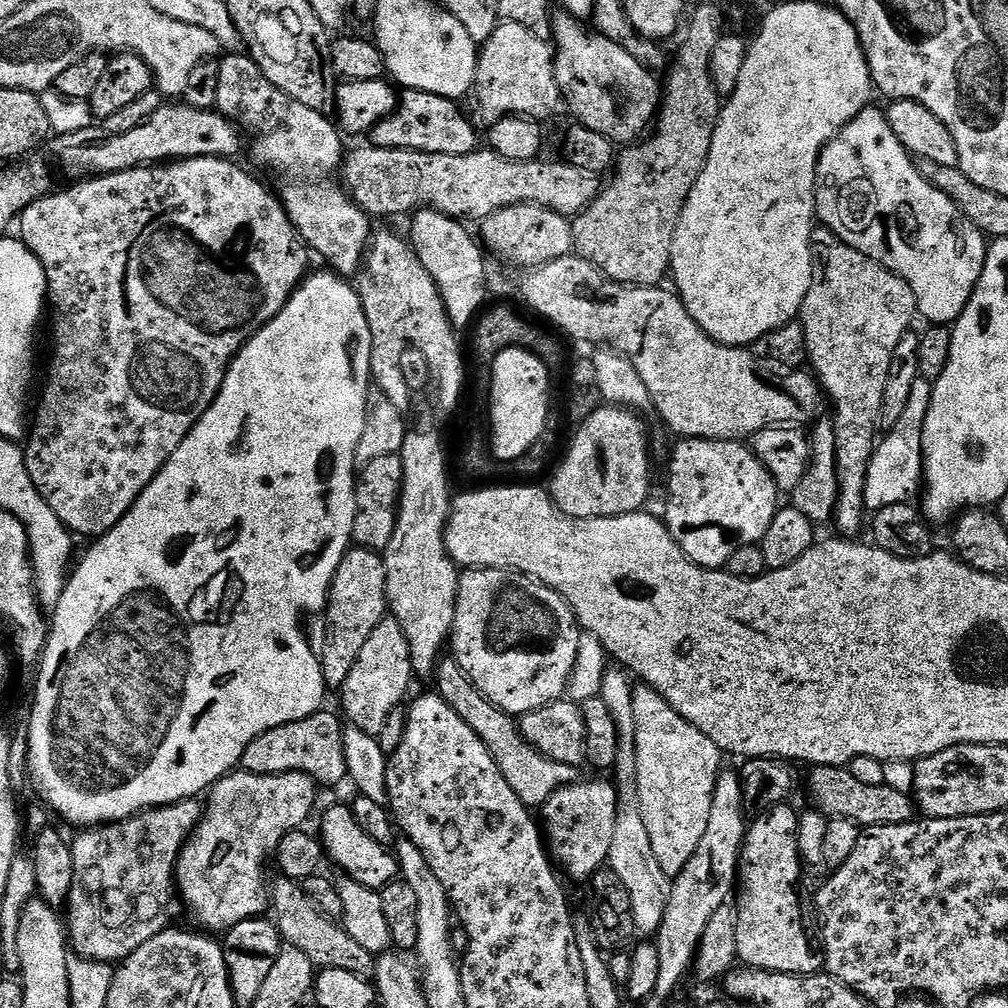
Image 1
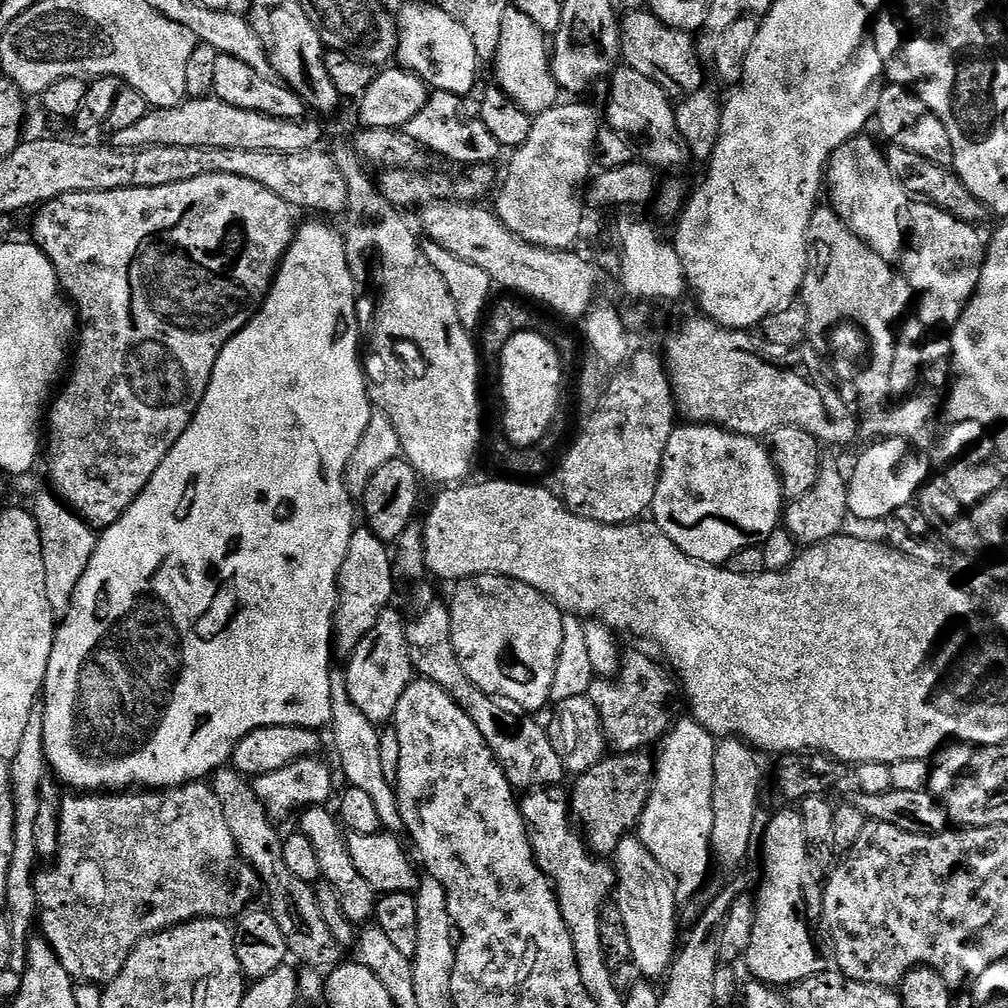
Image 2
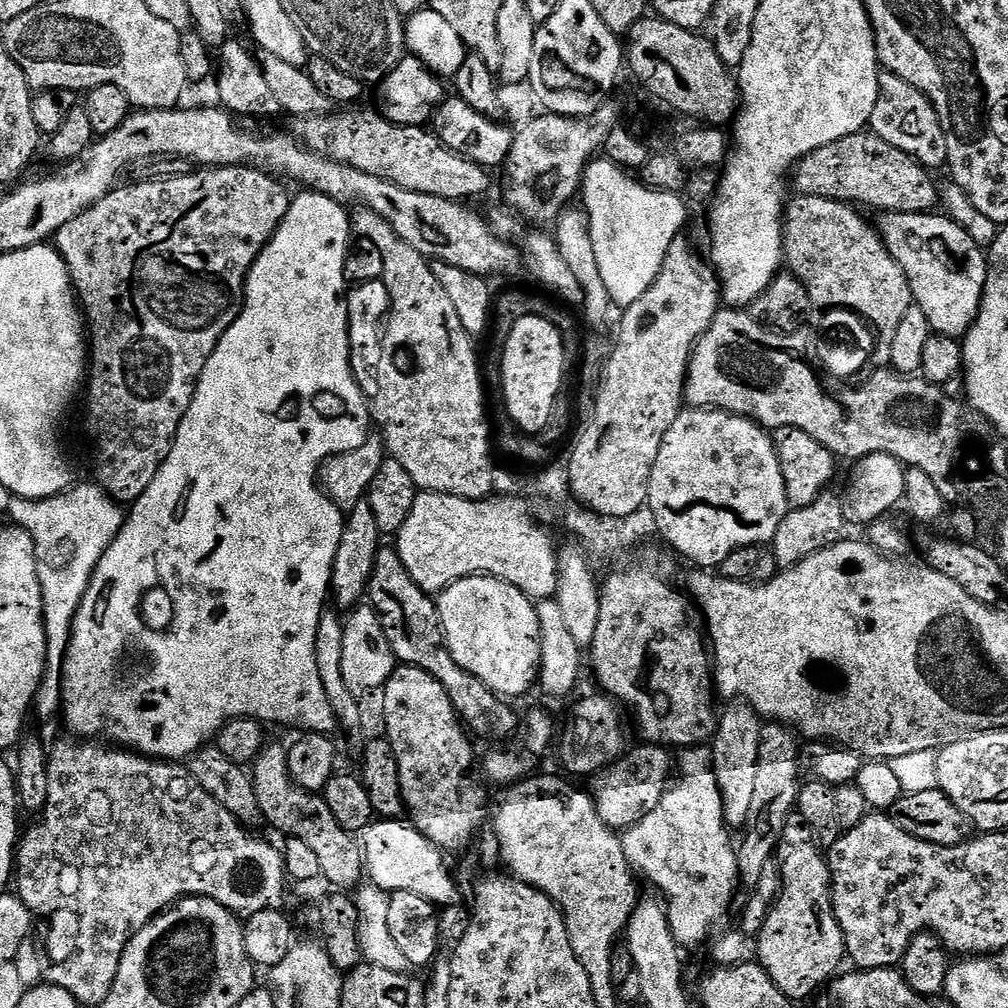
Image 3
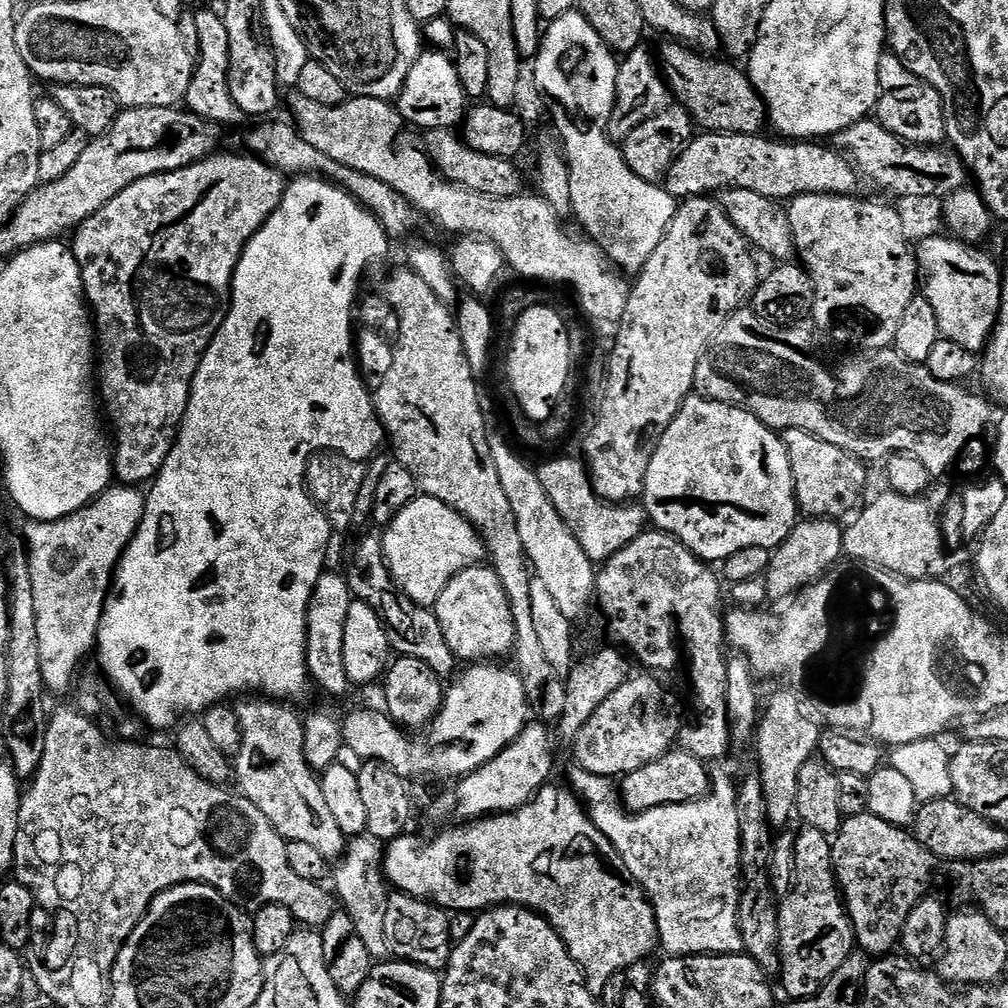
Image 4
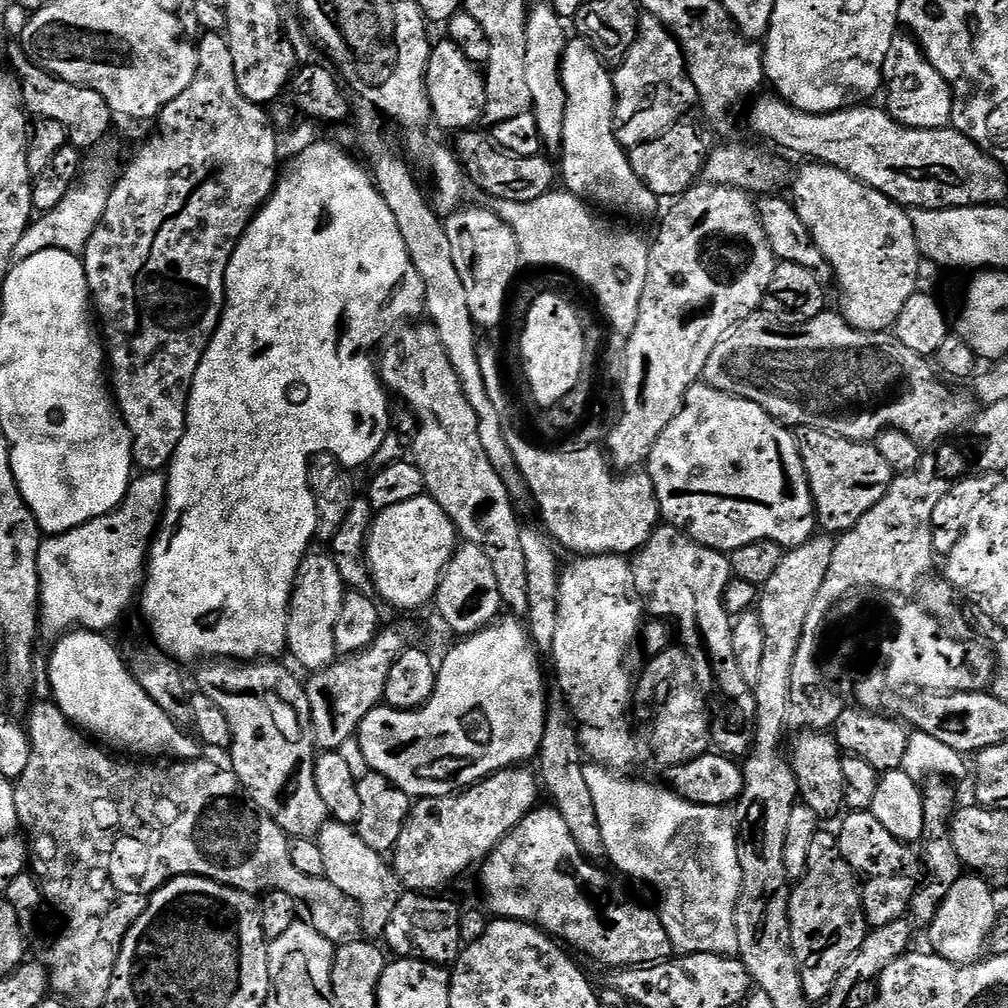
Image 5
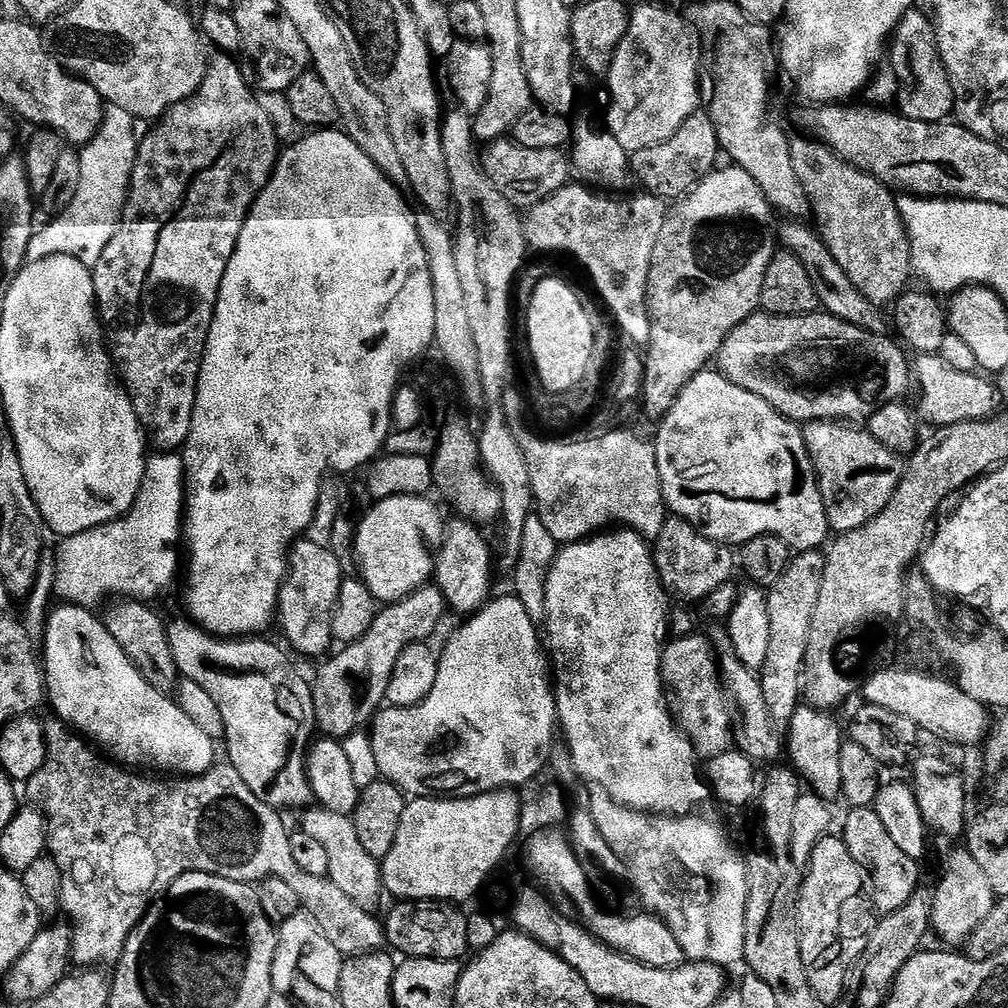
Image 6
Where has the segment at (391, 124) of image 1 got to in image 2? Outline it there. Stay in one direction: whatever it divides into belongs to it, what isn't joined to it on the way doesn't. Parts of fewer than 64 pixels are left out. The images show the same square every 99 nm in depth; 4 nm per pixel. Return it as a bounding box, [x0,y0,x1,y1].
[403,91,502,166]

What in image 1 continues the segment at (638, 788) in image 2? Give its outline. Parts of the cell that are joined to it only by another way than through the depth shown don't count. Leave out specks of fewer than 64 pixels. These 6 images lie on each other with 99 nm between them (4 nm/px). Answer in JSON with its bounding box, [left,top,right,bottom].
[538,778,618,882]

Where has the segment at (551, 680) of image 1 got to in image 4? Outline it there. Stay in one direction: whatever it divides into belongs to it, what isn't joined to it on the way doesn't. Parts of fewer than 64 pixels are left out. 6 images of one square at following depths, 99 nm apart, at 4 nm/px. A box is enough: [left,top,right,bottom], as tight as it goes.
[434,566,515,662]

